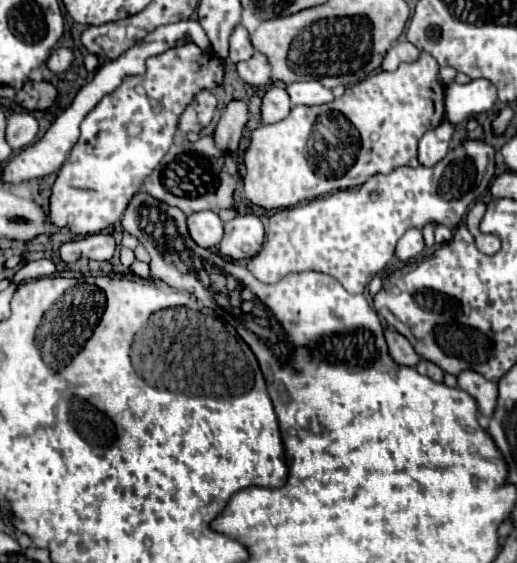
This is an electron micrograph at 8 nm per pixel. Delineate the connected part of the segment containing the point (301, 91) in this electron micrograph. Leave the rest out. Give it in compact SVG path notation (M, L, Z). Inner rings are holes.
M301 81L287 87L293 105L323 105L335 99L331 89L325 89L319 81Z

